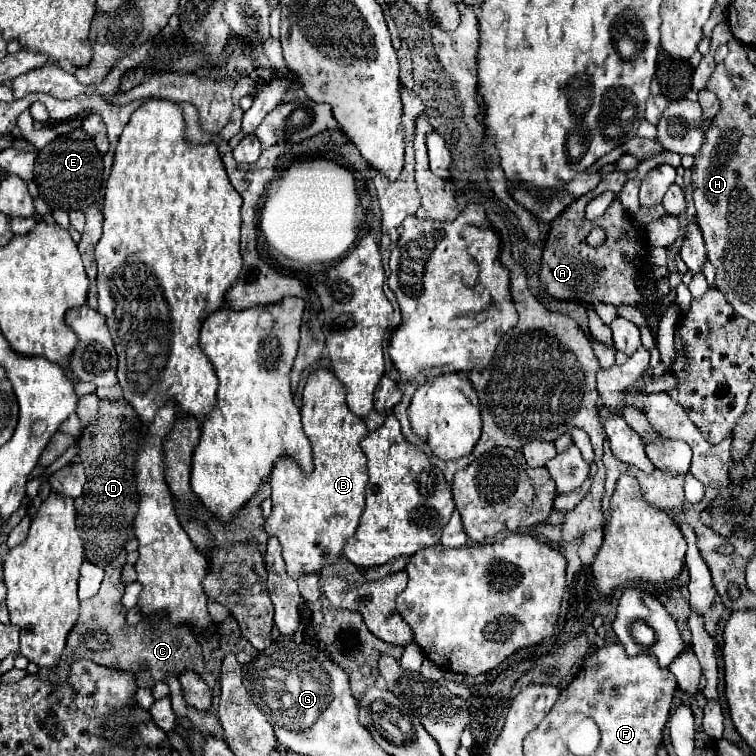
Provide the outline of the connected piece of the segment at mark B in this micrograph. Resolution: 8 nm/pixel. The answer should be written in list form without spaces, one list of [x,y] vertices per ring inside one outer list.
[[[316,370],[310,374],[304,394],[302,394],[302,426],[304,432],[310,438],[312,446],[312,458],[314,458],[314,472],[310,476],[304,476],[290,458],[278,458],[274,464],[270,486],[272,486],[272,512],[264,524],[268,534],[274,534],[282,544],[282,556],[286,562],[286,570],[290,578],[298,580],[304,574],[318,574],[324,566],[334,564],[346,540],[356,532],[356,526],[360,522],[362,510],[364,510],[364,492],[368,484],[368,466],[366,456],[360,450],[360,440],[366,438],[368,428],[366,424],[348,410],[346,406],[346,390],[340,384],[340,380],[330,370]]]

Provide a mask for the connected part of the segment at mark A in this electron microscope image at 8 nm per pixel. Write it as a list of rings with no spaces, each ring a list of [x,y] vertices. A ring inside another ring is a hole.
[[[620,170],[604,174],[602,182],[590,194],[586,194],[586,198],[578,198],[578,202],[574,202],[550,224],[550,232],[542,250],[540,282],[552,298],[572,300],[590,308],[596,308],[598,304],[648,306],[652,302],[652,298],[638,288],[638,278],[642,278],[644,274],[644,264],[648,256],[648,236],[644,228],[636,228],[632,216],[622,208],[622,202],[618,198],[626,180],[626,174]],[[604,190],[614,192],[616,198],[608,206],[604,216],[588,222],[584,218],[586,204],[592,198],[600,196]],[[594,226],[602,226],[608,232],[608,240],[600,248],[592,248],[586,244],[586,236]]]

